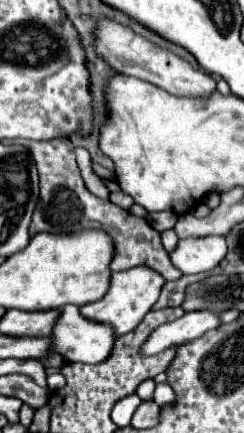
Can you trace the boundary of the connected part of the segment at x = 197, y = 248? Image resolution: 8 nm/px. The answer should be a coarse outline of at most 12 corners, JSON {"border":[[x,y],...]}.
{"border":[[221,236],[179,240],[171,262],[183,274],[219,266]]}

